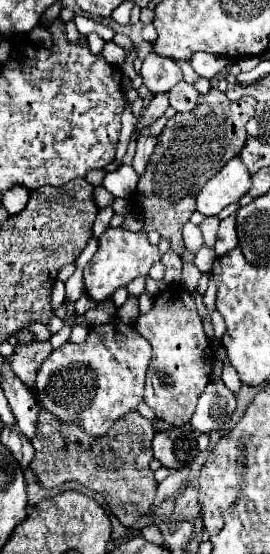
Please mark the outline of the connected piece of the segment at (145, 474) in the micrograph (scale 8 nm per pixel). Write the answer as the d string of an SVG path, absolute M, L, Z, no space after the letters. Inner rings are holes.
M38 406L38 410L40 420L36 436L32 438L36 454L30 468L40 484L44 488L56 488L64 482L76 480L82 486L102 494L122 526L134 526L136 520L150 510L156 492L154 472L150 470L152 436L156 432L154 426L138 412L130 412L118 418L106 436L92 438L82 428L60 422L44 408Z

